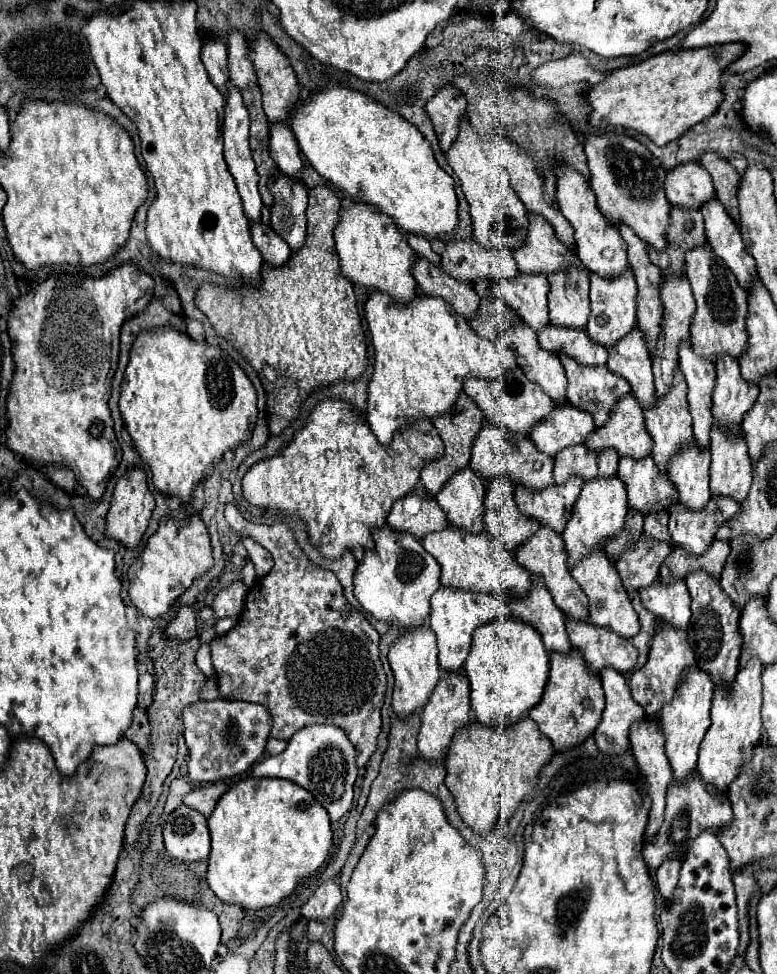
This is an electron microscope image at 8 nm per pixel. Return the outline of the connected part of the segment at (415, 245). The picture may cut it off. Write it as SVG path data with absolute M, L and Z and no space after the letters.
M408 232L406 238L408 238L408 244L410 244L410 248L412 248L414 252L418 252L420 256L430 258L430 262L434 262L434 264L440 264L440 256L432 250L430 240L428 240L426 236L420 236L420 234L412 234L412 232Z

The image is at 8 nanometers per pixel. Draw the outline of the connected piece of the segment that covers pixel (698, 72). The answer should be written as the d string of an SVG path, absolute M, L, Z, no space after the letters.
M730 42L726 46L706 46L700 50L676 50L676 52L662 52L656 56L650 56L648 60L628 66L628 68L618 68L612 74L608 74L600 84L592 86L588 100L592 104L592 126L624 126L624 128L634 128L642 134L646 134L654 144L664 146L682 134L686 134L692 126L698 122L710 118L718 104L724 100L722 94L722 76L726 68L736 62L744 54L746 46L742 42Z

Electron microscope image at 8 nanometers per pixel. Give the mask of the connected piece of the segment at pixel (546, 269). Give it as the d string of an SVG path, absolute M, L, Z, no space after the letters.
M528 212L528 222L530 230L524 242L512 250L520 272L550 274L570 266L584 268L582 262L556 238L554 228L546 222L546 218L538 218L538 214Z

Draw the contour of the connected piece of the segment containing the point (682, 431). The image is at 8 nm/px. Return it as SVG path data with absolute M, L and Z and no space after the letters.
M676 366L676 370L674 370L674 382L672 382L670 390L660 398L654 396L654 406L646 408L644 416L646 416L646 430L650 432L650 436L654 440L654 450L652 450L654 462L662 470L666 470L668 460L676 454L676 450L682 444L686 444L694 438L694 434L692 434L692 416L688 412L688 400L686 400L686 380L684 380L684 374L682 374L680 366Z

